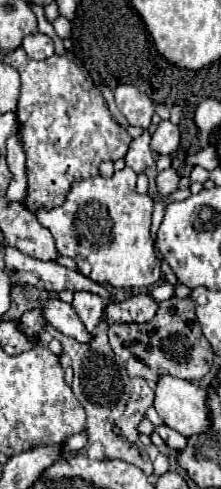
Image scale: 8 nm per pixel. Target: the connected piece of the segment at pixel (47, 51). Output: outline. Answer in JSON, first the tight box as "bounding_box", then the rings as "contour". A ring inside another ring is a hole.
{"bounding_box":[22,34,54,60],"contour":[[[34,34],[34,36],[26,36],[22,40],[22,48],[26,50],[26,54],[34,60],[46,60],[54,54],[54,44],[48,36],[44,34]]]}

